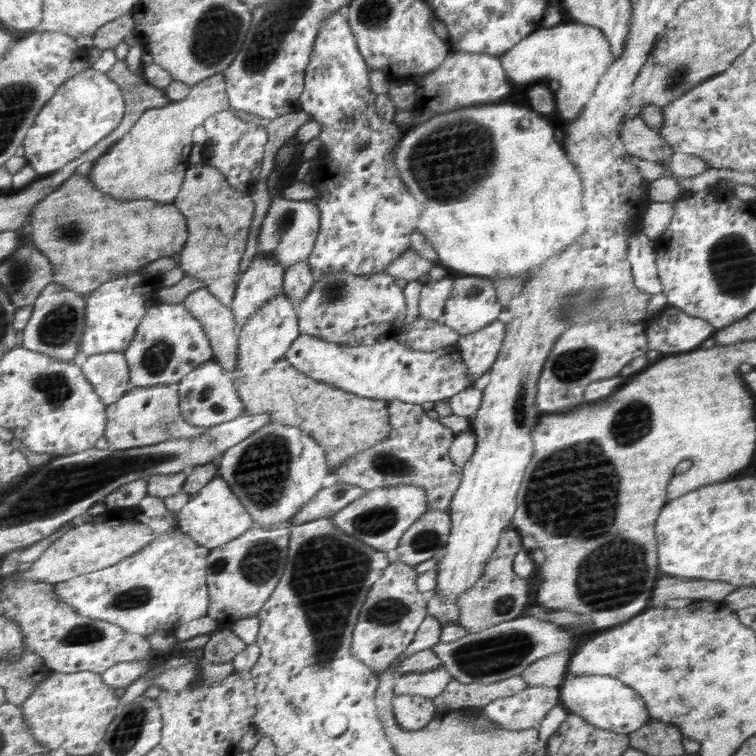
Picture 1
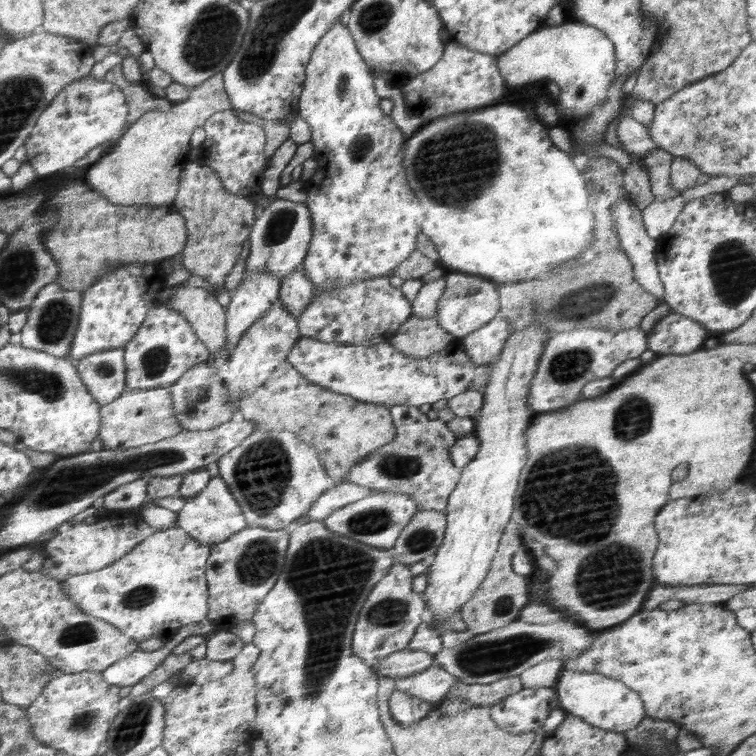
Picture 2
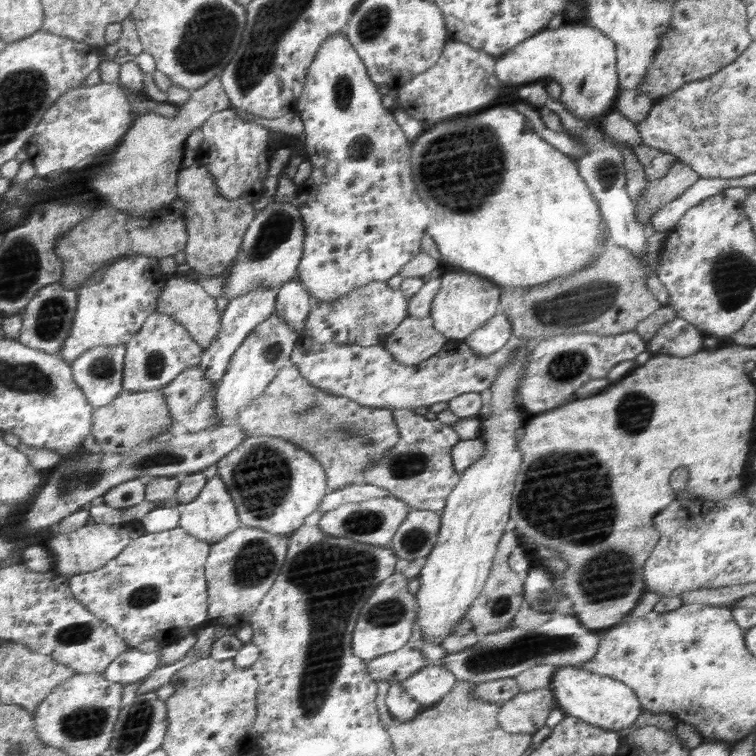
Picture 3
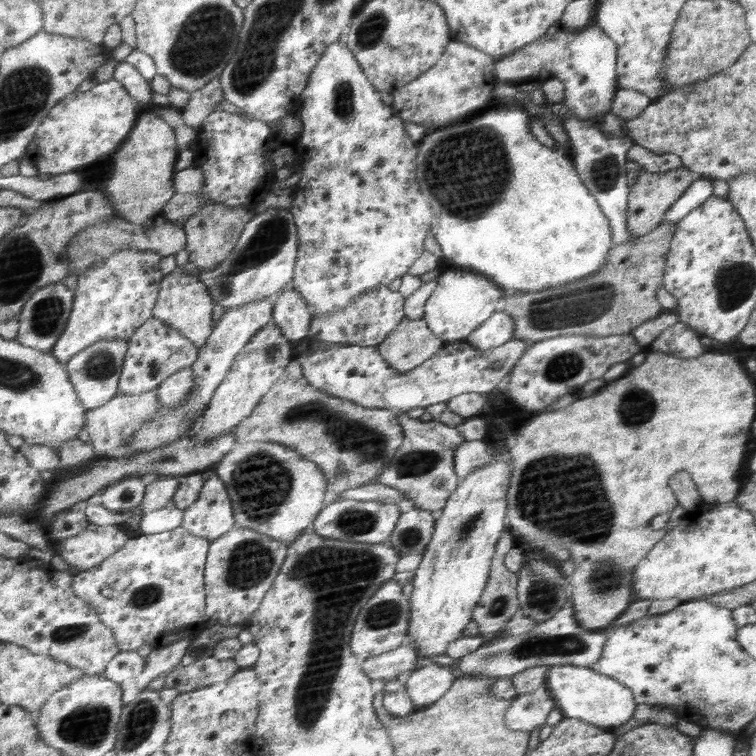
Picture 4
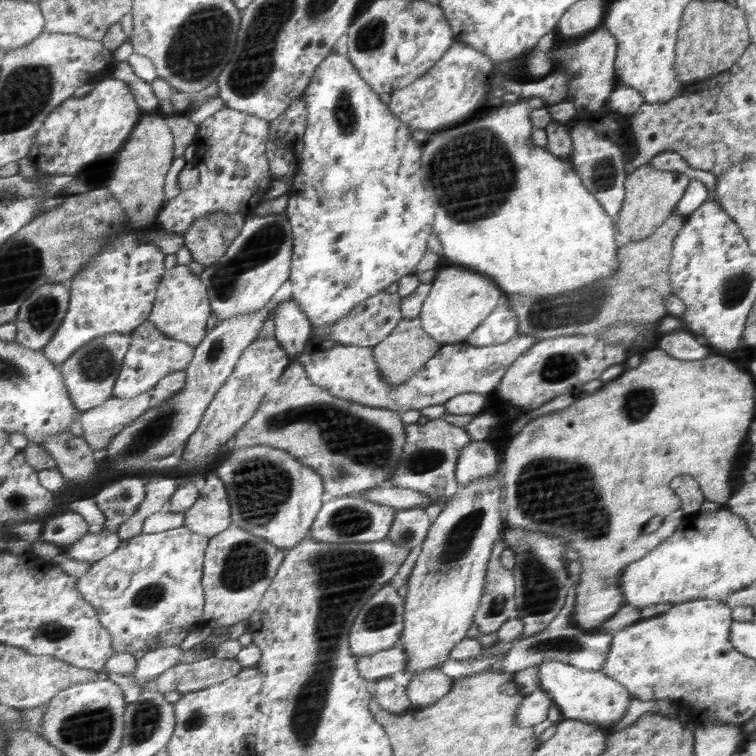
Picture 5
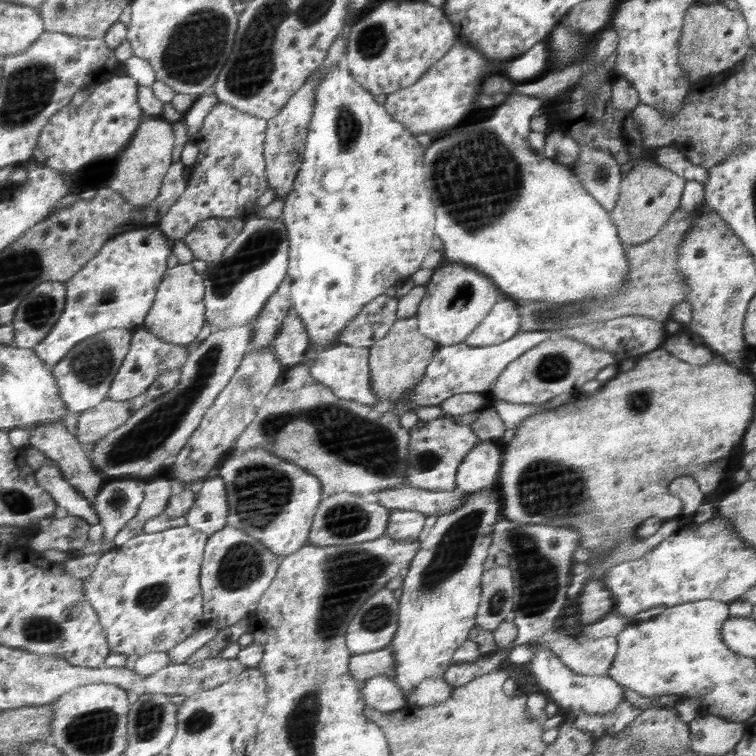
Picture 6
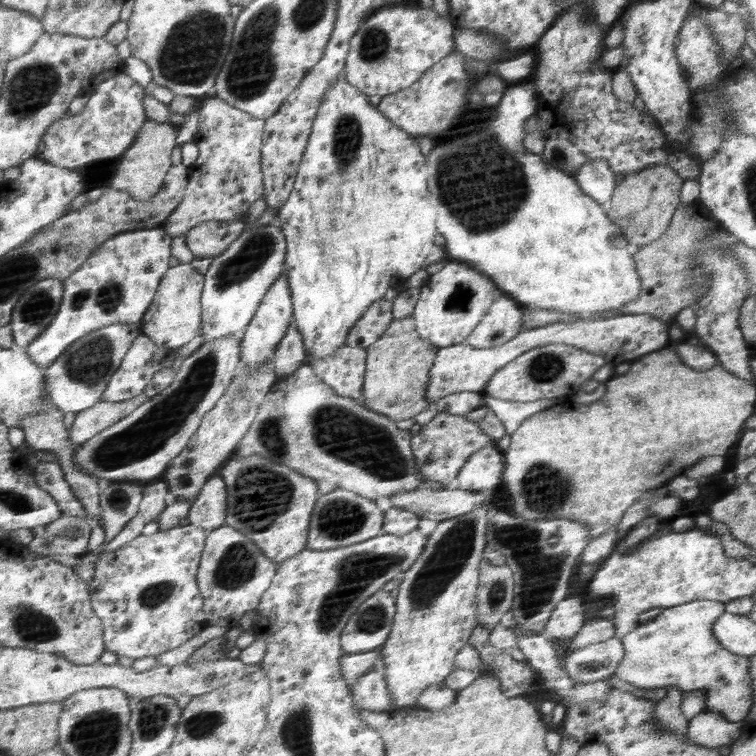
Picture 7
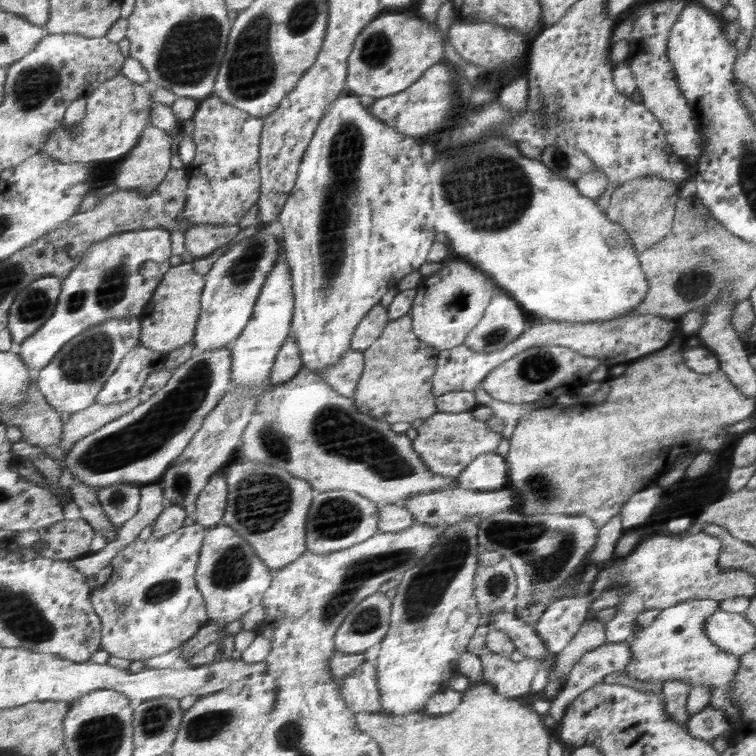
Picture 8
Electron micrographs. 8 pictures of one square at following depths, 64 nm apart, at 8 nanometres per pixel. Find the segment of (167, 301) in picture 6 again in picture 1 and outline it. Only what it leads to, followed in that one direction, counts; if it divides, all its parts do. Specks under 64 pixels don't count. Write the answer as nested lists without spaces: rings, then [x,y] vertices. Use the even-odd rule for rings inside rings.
[[[205,287],[193,291],[182,304],[203,324],[215,352],[214,360],[234,375],[239,362],[239,341],[231,308],[219,302]]]

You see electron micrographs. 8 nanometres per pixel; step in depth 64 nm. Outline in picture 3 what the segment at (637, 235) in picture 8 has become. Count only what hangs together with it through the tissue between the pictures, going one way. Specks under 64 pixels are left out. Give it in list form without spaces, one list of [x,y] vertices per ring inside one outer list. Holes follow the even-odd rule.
[[[678,160],[670,167],[664,178],[647,180],[644,194],[638,201],[634,201],[636,221],[642,225],[648,224],[658,207],[662,209],[664,204],[676,199],[700,177],[695,169]]]

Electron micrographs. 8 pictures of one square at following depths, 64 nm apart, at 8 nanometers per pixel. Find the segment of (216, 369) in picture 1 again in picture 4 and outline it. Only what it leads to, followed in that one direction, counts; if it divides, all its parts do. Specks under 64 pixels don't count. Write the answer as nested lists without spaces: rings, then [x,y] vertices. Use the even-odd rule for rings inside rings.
[[[192,367],[176,372],[166,382],[155,388],[156,392],[160,392],[161,407],[179,410],[187,402],[195,384],[196,375]]]

